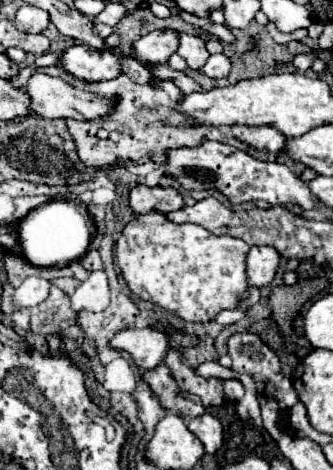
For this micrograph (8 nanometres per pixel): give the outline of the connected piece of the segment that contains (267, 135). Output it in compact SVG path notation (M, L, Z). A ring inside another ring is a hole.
M235 125L231 131L239 141L247 143L249 147L253 147L257 151L267 151L267 153L279 153L287 141L287 137L283 133L277 133L277 129L269 129L269 127Z

